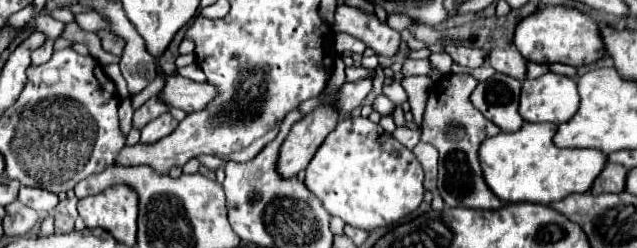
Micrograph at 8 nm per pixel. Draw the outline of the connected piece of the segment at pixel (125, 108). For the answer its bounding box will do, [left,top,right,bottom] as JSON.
[119,98,135,134]

